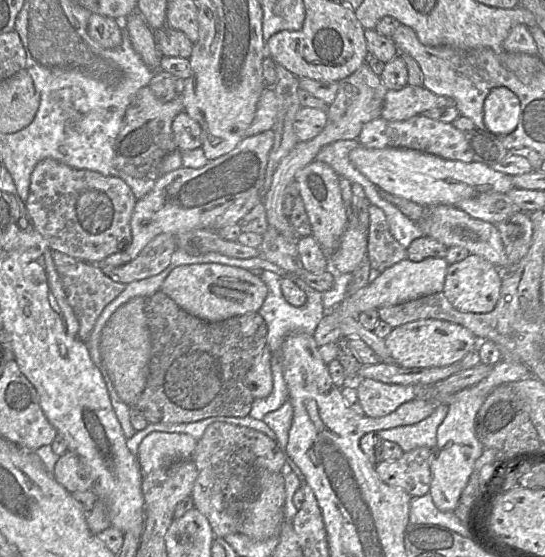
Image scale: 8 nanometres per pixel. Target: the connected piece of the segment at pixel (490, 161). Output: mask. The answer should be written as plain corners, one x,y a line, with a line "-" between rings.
459,115
452,125
463,133
474,162
493,166
506,157
508,150
489,133
477,128
470,118

